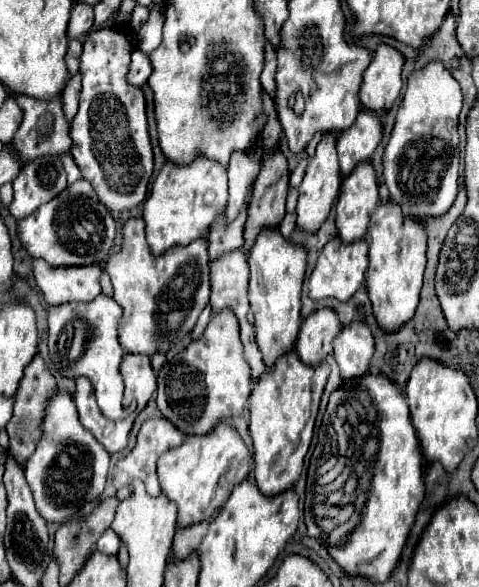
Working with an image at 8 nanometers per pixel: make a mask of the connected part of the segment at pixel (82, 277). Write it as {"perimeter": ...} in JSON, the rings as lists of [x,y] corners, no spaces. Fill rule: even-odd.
{"perimeter":[[[34,259],[32,267],[36,283],[50,305],[62,305],[66,301],[90,303],[100,295],[102,265],[52,269],[44,261]]]}

